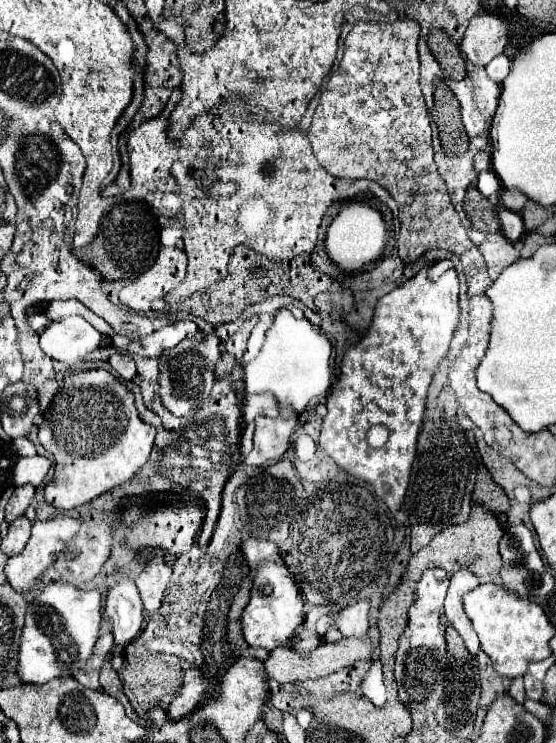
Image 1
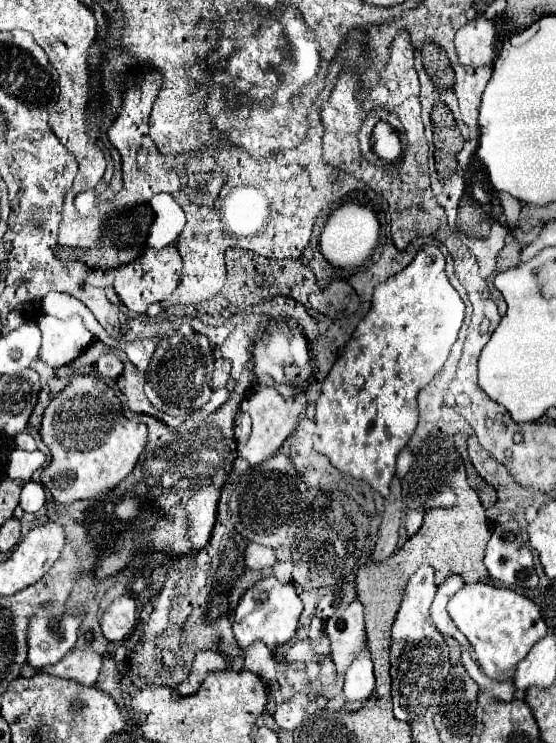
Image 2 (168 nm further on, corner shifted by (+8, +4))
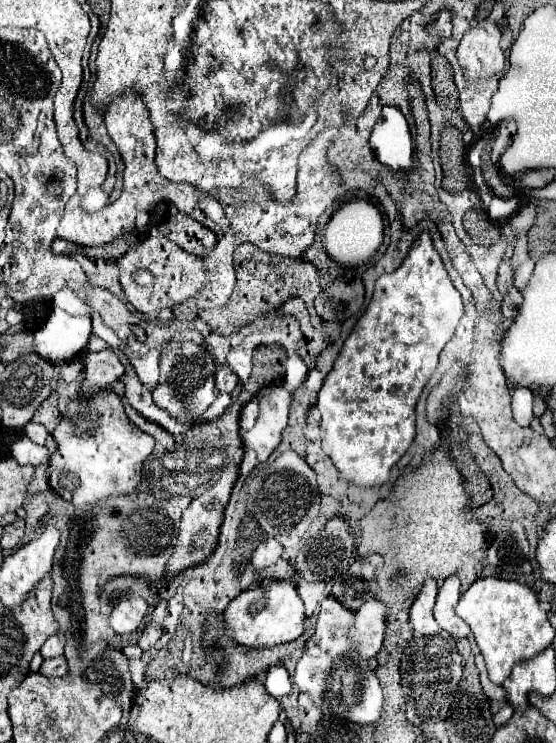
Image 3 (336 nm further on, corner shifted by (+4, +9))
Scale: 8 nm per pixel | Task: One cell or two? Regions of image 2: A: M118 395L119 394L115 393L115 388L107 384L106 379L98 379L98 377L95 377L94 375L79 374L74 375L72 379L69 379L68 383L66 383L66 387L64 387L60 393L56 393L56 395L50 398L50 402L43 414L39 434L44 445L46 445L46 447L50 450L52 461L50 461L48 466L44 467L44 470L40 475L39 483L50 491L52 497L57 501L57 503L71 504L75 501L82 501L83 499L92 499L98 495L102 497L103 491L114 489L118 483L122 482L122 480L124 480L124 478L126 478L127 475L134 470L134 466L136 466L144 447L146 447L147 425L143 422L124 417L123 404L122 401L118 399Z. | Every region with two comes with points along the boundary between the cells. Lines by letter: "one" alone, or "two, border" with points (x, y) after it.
A: one

